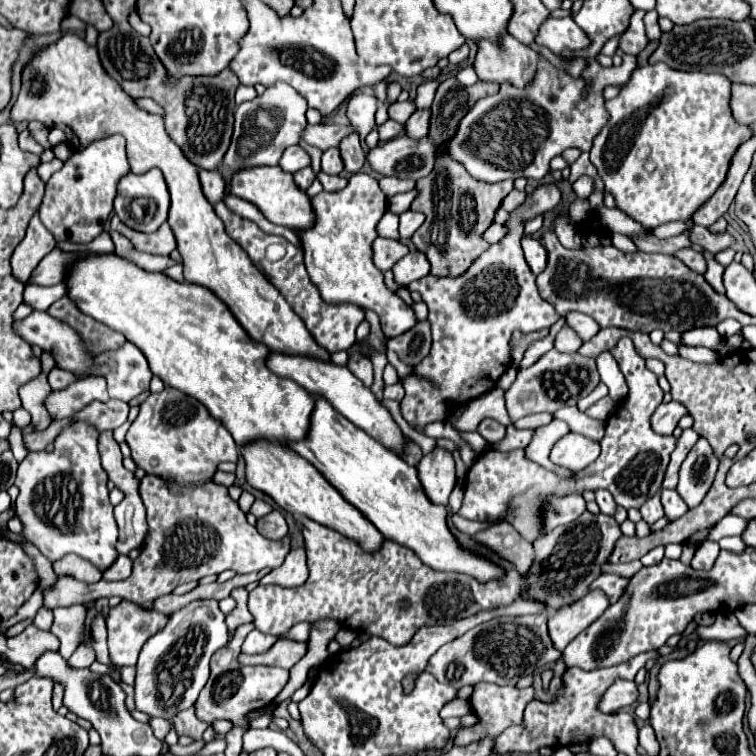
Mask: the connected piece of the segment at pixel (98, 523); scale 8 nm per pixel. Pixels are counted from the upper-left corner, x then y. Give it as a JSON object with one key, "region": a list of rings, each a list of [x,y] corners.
{"region":[[[76,422],[56,436],[52,452],[30,452],[18,466],[16,486],[20,488],[20,494],[16,498],[16,516],[22,522],[24,538],[32,542],[50,562],[74,552],[80,558],[90,560],[100,570],[106,570],[118,556],[114,548],[118,540],[118,526],[114,520],[114,506],[108,500],[108,476],[100,464],[98,436],[100,432],[94,426],[86,426],[86,422]]]}

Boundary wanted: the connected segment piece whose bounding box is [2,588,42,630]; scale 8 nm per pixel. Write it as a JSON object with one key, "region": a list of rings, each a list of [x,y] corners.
{"region":[[[38,588],[34,594],[32,594],[32,598],[30,598],[30,600],[26,600],[26,602],[22,604],[22,608],[18,610],[18,614],[16,614],[12,620],[4,622],[2,630],[10,628],[12,624],[22,622],[22,620],[26,620],[26,618],[34,618],[34,616],[36,616],[36,612],[38,612],[38,608],[42,608],[42,594],[40,594],[40,588]]]}

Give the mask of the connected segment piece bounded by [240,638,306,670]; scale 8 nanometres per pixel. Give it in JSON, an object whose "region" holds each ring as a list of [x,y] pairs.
{"region":[[[280,638],[264,654],[256,654],[256,656],[242,654],[240,664],[264,664],[264,666],[280,666],[280,668],[290,670],[304,654],[306,654],[306,642],[294,642],[294,640]]]}

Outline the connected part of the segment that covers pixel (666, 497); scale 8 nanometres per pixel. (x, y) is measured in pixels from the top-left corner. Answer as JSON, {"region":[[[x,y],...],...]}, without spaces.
{"region":[[[662,490],[662,506],[664,506],[664,516],[672,522],[678,520],[688,512],[688,506],[684,500],[676,494],[676,490]]]}

